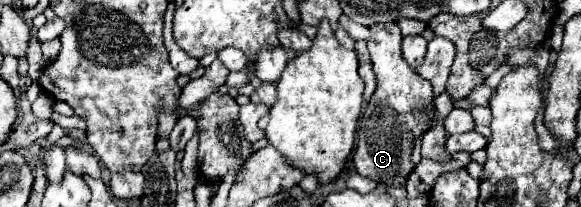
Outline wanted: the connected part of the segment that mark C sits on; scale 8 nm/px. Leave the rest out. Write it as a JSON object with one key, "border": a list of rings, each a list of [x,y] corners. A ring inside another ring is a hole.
{"border":[[[394,22],[370,26],[370,38],[366,40],[378,86],[358,120],[354,166],[360,176],[366,176],[384,186],[406,186],[414,168],[410,160],[414,140],[428,132],[436,120],[434,114],[426,114],[434,102],[432,86],[428,80],[416,76],[414,68],[410,68],[408,62],[400,56],[400,42],[402,34]],[[416,110],[418,114],[414,114]]]}

